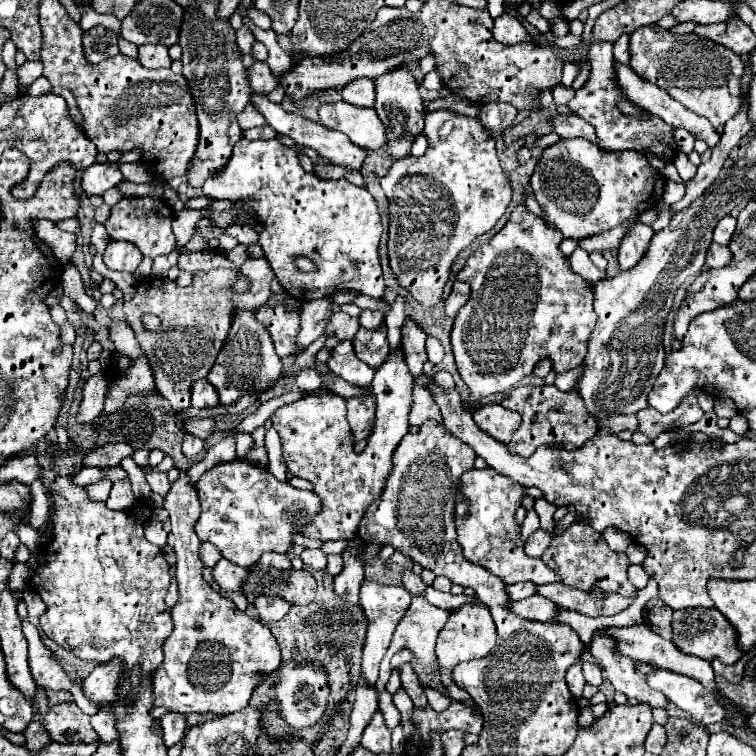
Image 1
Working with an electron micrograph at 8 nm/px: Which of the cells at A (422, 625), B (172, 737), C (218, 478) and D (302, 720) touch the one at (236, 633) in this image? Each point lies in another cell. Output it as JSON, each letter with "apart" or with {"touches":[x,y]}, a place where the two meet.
{"A":"apart","B":{"touches":[173,712]},"C":{"touches":[199,513]},"D":{"touches":[252,691]}}

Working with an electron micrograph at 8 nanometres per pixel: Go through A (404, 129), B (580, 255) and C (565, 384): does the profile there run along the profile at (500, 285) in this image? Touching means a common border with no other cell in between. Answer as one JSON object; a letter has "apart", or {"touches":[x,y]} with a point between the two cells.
{"A":"apart","B":{"touches":[577,272]},"C":{"touches":[570,370]}}

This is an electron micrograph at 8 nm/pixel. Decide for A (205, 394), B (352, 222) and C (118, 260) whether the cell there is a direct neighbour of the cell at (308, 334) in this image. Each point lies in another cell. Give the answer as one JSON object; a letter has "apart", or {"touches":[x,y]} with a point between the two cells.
{"A":"apart","B":{"touches":[315,298]},"C":"apart"}

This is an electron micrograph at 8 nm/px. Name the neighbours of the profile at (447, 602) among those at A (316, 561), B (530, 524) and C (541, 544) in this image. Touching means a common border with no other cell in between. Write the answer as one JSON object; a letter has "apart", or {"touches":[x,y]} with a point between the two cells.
{"A":"apart","B":"apart","C":"apart"}

